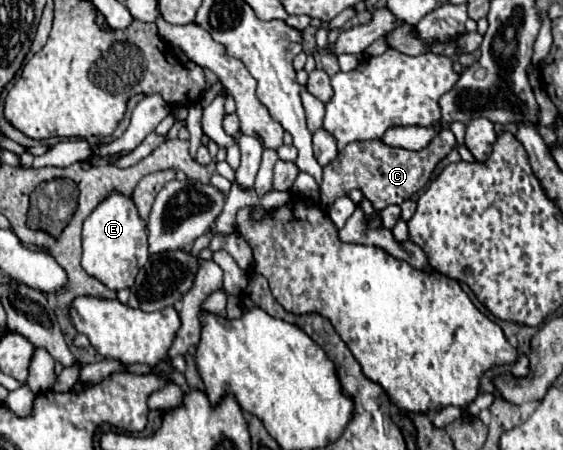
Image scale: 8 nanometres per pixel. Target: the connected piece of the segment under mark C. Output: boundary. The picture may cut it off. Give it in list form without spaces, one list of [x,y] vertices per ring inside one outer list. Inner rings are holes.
[[[443,126],[439,134],[431,140],[431,146],[423,150],[395,150],[393,146],[383,146],[379,140],[371,142],[351,142],[347,144],[331,162],[331,166],[323,166],[323,182],[321,182],[321,204],[331,206],[335,198],[345,196],[349,190],[359,188],[363,198],[367,198],[375,210],[383,210],[391,204],[401,204],[403,200],[417,194],[431,178],[431,172],[445,158],[451,148],[455,148],[453,132]]]

